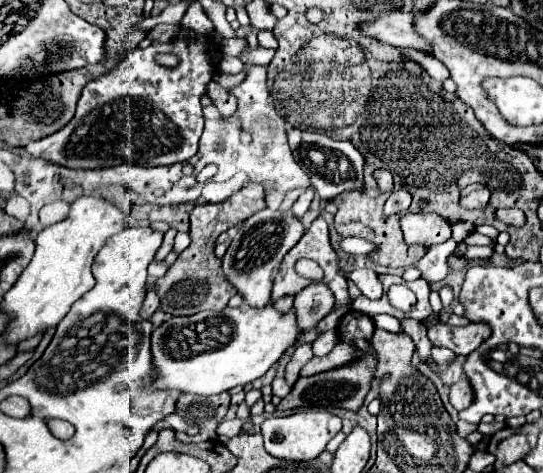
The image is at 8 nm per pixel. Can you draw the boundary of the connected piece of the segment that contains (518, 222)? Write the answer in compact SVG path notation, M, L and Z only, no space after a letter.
M499 209L497 219L501 219L507 225L515 225L515 227L521 227L525 223L525 215L519 209Z

